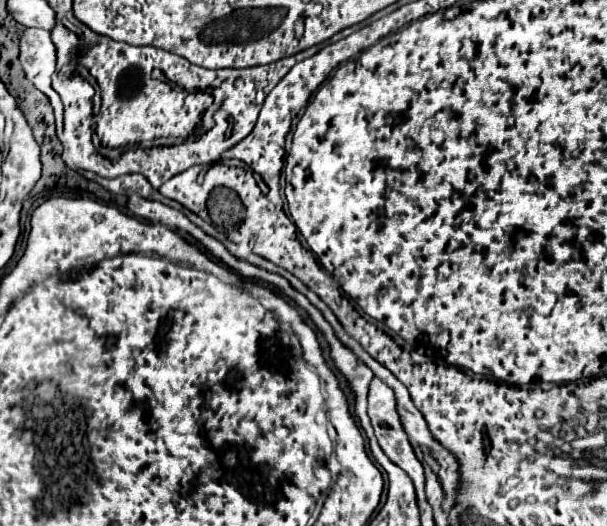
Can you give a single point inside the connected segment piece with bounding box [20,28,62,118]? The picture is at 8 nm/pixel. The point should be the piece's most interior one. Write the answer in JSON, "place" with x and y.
{"place":[37,51]}

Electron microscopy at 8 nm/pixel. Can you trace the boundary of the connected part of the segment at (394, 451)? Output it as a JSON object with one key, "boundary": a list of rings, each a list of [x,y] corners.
{"boundary":[[[374,378],[372,384],[370,384],[370,394],[368,394],[368,416],[372,420],[372,426],[374,426],[374,434],[378,438],[378,444],[380,448],[384,450],[384,454],[394,462],[398,464],[414,482],[416,486],[416,494],[418,496],[424,496],[424,468],[420,464],[420,460],[416,458],[414,450],[412,450],[412,444],[400,424],[400,416],[398,416],[398,410],[396,410],[396,396],[394,396],[394,390],[384,384],[380,378]]]}

